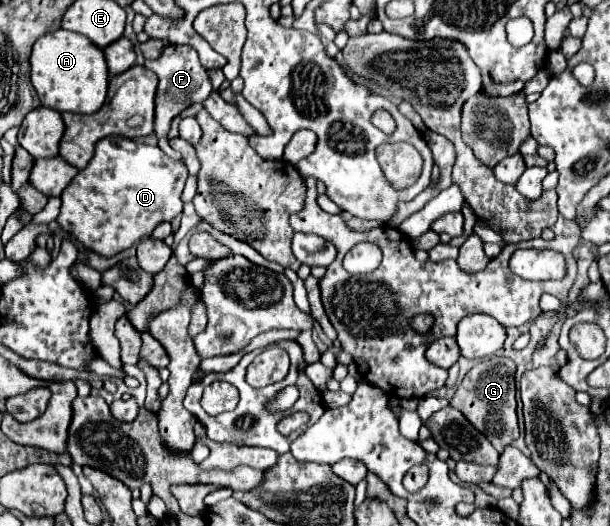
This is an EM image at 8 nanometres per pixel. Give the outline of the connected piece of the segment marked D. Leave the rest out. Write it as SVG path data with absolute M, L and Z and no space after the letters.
M108 136L96 144L94 158L78 172L72 184L62 192L62 208L58 224L72 234L84 248L102 256L114 256L142 238L148 238L160 222L170 222L182 212L182 190L188 178L188 168L182 160L166 156L158 146L134 142L124 136Z

